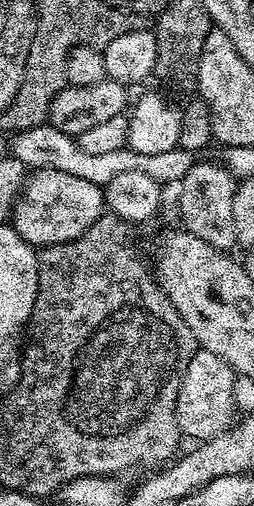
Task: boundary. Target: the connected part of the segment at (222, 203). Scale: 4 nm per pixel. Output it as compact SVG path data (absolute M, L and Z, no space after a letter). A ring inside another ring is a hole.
M215 159L198 162L178 182L180 188L180 220L183 231L210 242L210 246L221 250L232 250L237 247L234 230L234 194L238 183L228 169Z

